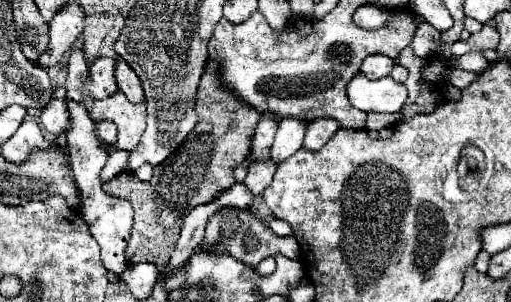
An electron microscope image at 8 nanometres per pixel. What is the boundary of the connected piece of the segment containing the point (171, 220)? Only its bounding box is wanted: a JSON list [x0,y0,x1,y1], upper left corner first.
[102,63,260,273]

